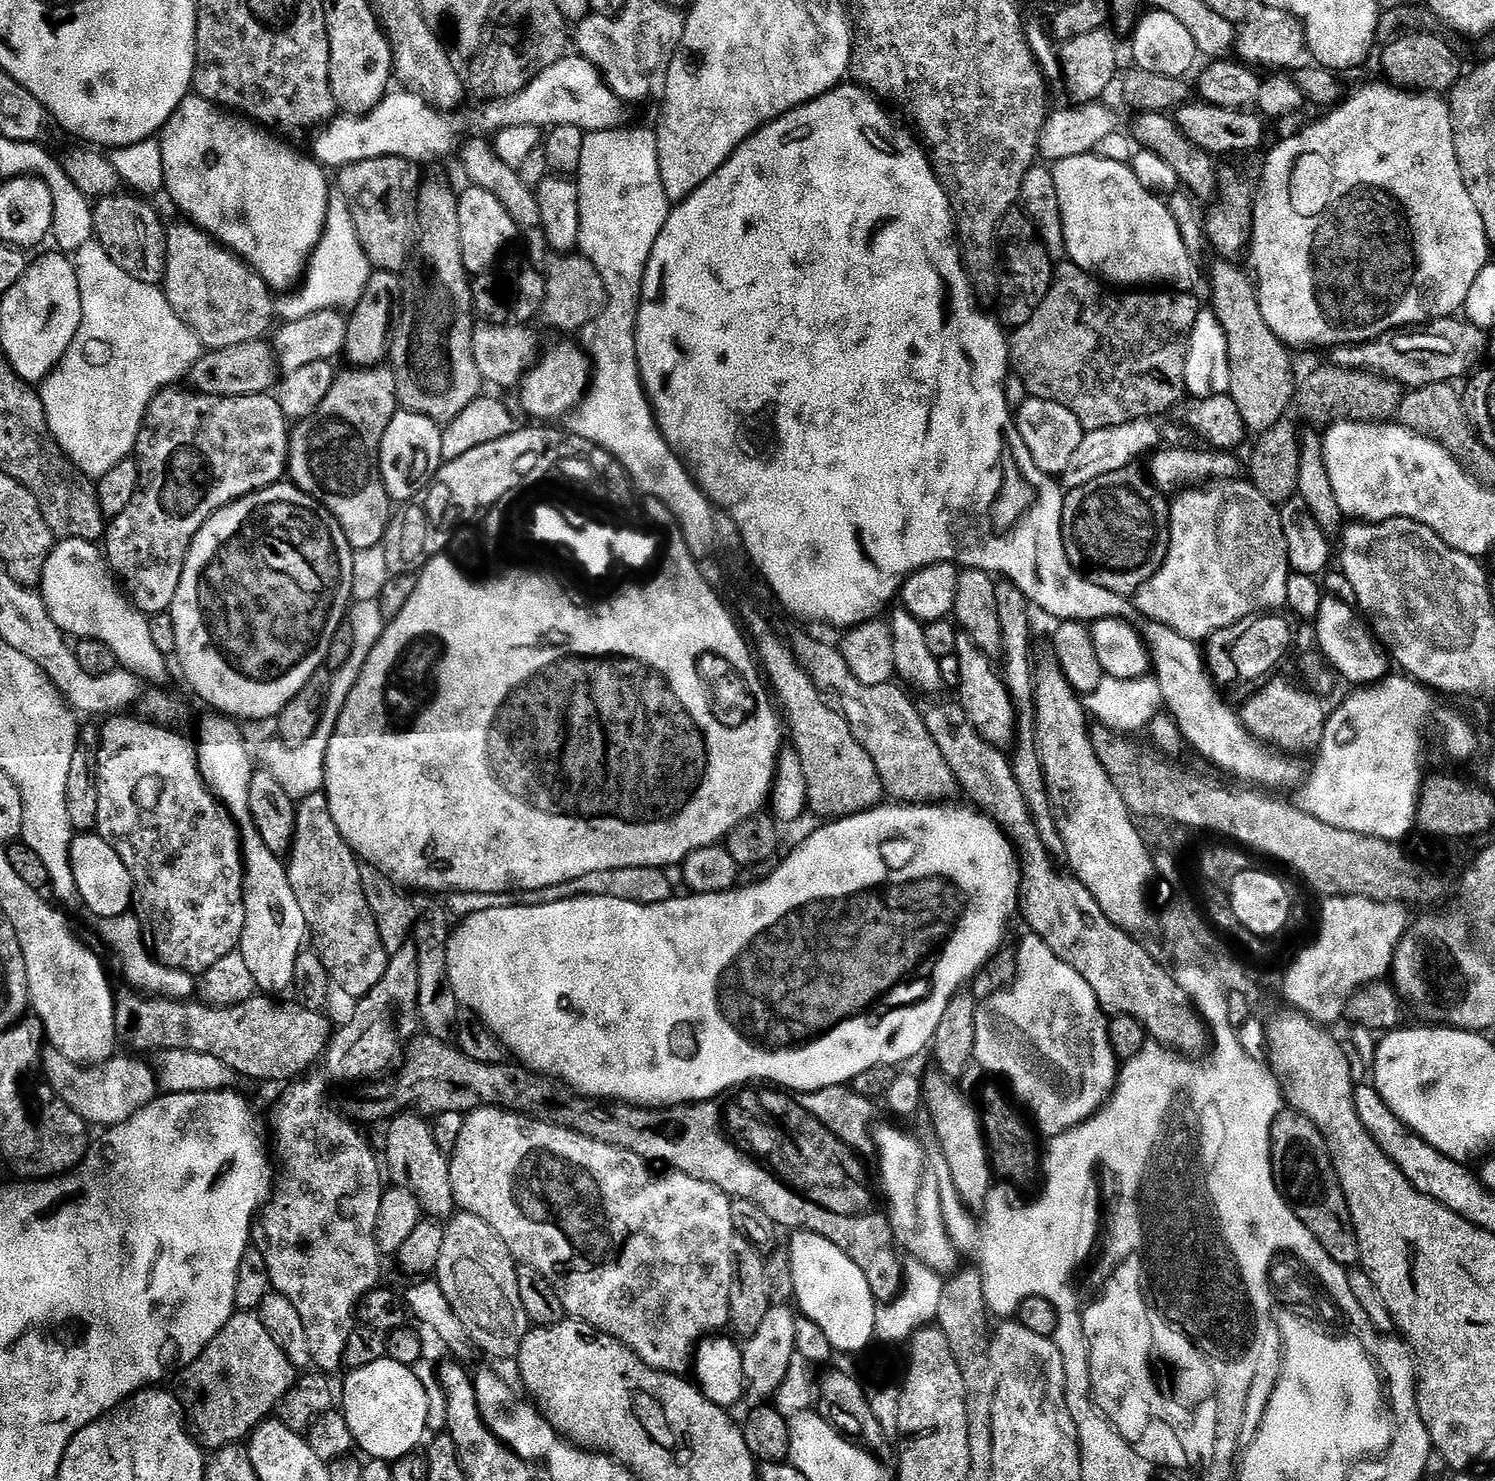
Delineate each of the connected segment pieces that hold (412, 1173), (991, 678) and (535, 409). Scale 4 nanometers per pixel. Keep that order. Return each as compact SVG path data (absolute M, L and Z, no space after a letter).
M415 1111L402 1112L391 1117L392 1125L389 1126L388 1137L384 1140L382 1156L386 1161L387 1171L392 1171L400 1179L397 1181L403 1182L415 1193L420 1199L421 1209L429 1217L451 1217L456 1208L456 1199L450 1182L449 1157L439 1148L438 1142L435 1141L433 1125L423 1115Z
M959 631L955 663L958 662L960 690L958 702L970 718L973 726L986 742L997 746L1011 745L1017 728L1016 712L1003 677L994 670L994 662L977 646L970 633Z
M568 338L561 340L564 340L561 344L552 344L545 352L543 349L542 355L528 368L518 385L520 404L524 407L525 414L533 416L536 419L533 421L536 422L556 422L552 420L558 419L559 416L561 418L567 417L588 395L588 389L592 383L594 369L588 353L584 351L579 343L571 344Z

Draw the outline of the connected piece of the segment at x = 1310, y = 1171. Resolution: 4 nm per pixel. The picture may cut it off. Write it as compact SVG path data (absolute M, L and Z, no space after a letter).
M1281 1110L1274 1122L1272 1127L1272 1173L1280 1188L1280 1193L1284 1195L1284 1201L1292 1207L1294 1214L1306 1226L1306 1230L1310 1230L1310 1234L1318 1238L1322 1250L1326 1250L1326 1254L1330 1254L1334 1262L1345 1266L1359 1265L1360 1247L1350 1214L1350 1206L1338 1182L1338 1174L1328 1144L1318 1130L1318 1126L1314 1126L1314 1122L1310 1122L1310 1118L1306 1118L1301 1112Z

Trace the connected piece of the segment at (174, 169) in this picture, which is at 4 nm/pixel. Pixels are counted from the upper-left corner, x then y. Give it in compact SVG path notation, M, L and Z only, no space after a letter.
M189 94L185 100L180 103L178 110L165 122L162 131L159 133L158 141L161 146L162 162L165 166L164 188L166 195L185 212L187 219L198 228L203 228L209 236L216 237L225 247L232 249L237 255L243 257L245 262L267 282L269 288L279 290L279 288L288 288L292 283L299 281L304 274L309 256L316 248L322 234L324 233L324 222L328 213L328 194L330 185L328 185L329 173L325 171L320 164L313 159L311 155L303 156L300 152L295 152L288 144L283 144L279 140L279 135L273 134L269 129L259 125L255 120L235 111L222 108L220 105L210 102L206 98Z

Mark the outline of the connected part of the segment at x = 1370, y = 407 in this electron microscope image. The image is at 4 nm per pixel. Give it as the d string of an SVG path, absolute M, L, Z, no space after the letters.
M1326 364L1310 373L1300 384L1300 399L1308 419L1330 426L1341 419L1381 423L1393 419L1400 408L1401 387L1384 377Z

